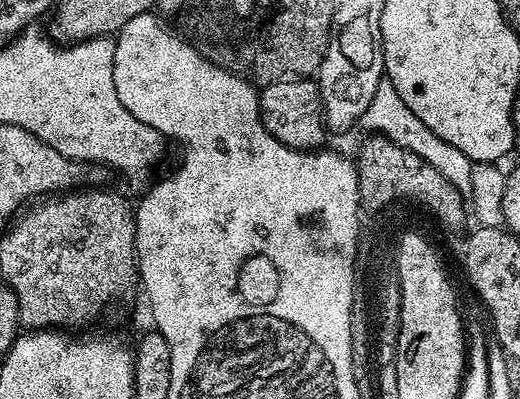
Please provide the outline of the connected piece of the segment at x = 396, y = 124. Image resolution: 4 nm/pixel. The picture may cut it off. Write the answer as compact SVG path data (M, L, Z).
M383 77L380 81L376 94L372 96L372 105L364 109L360 123L361 126L367 127L367 132L383 135L396 145L416 153L416 157L428 161L428 165L432 165L432 169L448 177L448 181L452 181L452 185L456 185L458 191L469 193L472 189L474 164L468 157L464 157L464 153L460 153L460 149L456 149L456 145L448 145L448 141L436 137L436 133L432 133L432 129L428 129L428 125L424 125L424 121L420 121L420 117L416 117L416 113L412 113L412 109L408 109L404 101L400 101L400 93L396 93L389 79Z

